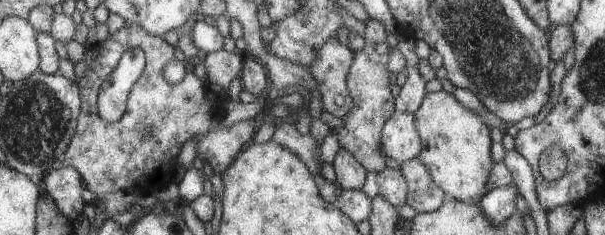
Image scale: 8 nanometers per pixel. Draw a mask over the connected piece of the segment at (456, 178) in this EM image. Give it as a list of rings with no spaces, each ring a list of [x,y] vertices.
[[[441,89],[426,93],[422,105],[413,115],[423,142],[423,149],[417,158],[427,167],[431,179],[447,199],[454,198],[467,204],[478,202],[486,191],[484,183],[492,167],[490,133],[482,119],[474,110],[462,106],[452,94]]]

